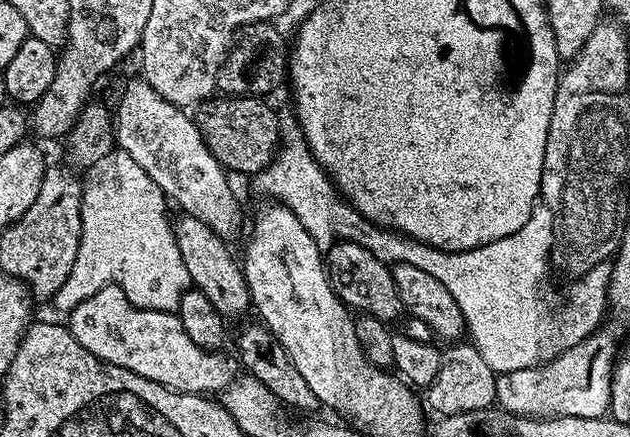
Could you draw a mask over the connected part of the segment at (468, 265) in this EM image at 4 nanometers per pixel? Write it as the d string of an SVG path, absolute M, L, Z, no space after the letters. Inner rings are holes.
M296 137L293 143L287 143L279 148L271 165L255 175L254 183L262 194L273 195L277 204L291 209L321 249L337 241L357 243L374 253L378 261L389 265L405 262L442 281L461 309L467 334L472 334L472 346L479 349L486 365L490 365L497 376L527 372L549 354L548 331L544 328L548 315L540 304L540 282L548 271L548 254L552 247L554 251L556 239L548 207L533 207L530 221L526 221L518 233L502 237L502 241L465 251L443 251L362 217L316 164L304 138Z

